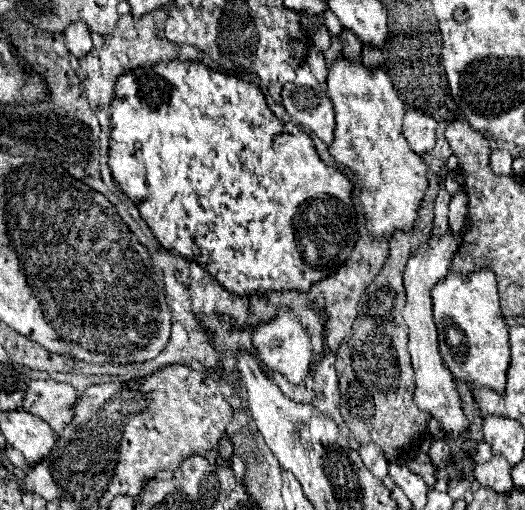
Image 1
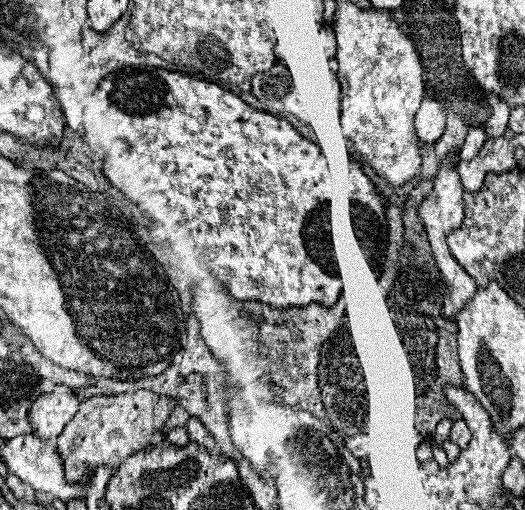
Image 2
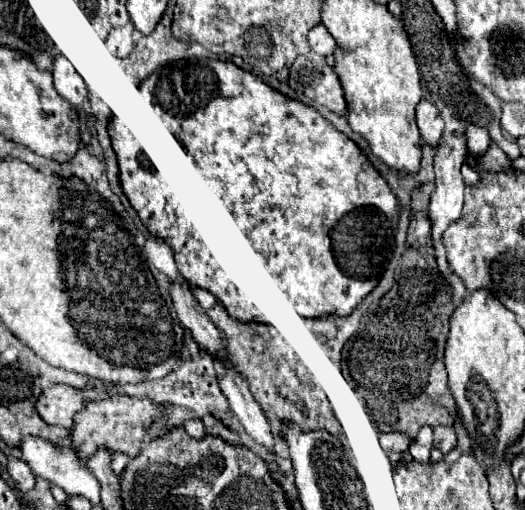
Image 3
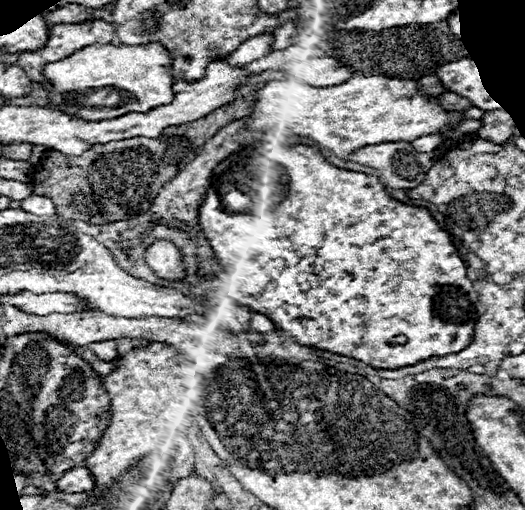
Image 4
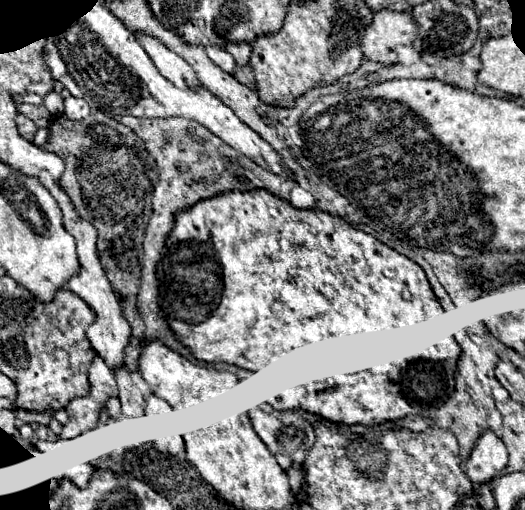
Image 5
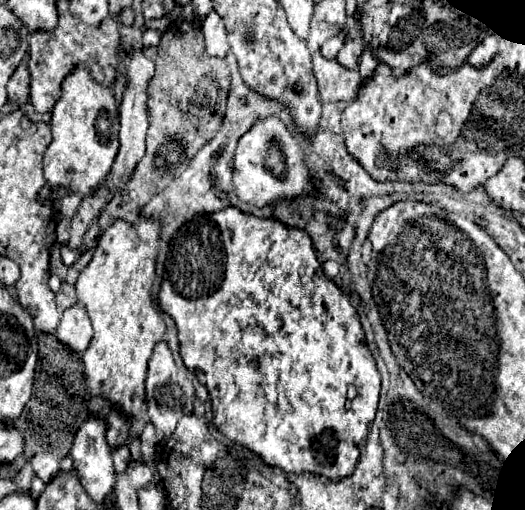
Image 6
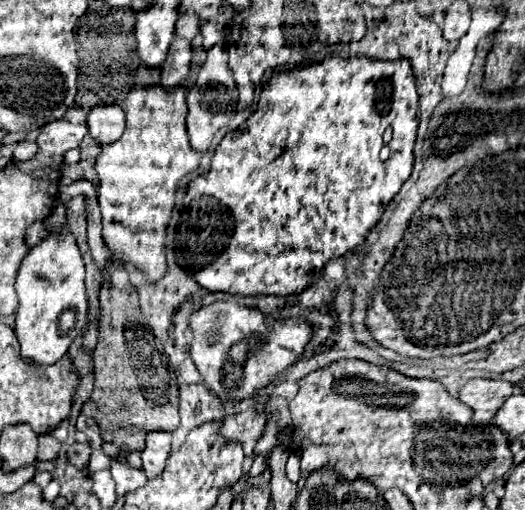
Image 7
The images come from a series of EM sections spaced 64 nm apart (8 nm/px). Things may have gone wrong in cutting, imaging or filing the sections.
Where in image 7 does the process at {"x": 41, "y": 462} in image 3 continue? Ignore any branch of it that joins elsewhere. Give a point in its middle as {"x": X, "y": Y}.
{"x": 519, "y": 413}

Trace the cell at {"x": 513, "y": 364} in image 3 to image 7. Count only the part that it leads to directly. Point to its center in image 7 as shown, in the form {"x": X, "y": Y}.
{"x": 51, "y": 308}

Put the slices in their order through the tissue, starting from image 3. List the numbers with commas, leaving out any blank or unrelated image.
3, 2, 5, 4, 1, 6, 7

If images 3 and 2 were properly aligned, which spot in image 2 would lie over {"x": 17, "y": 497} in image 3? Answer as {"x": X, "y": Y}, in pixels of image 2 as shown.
{"x": 11, "y": 502}

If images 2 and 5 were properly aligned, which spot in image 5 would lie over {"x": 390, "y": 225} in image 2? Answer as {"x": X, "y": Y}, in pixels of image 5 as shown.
{"x": 151, "y": 310}

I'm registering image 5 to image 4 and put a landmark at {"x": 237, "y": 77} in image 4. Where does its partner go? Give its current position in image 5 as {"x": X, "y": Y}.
{"x": 109, "y": 342}

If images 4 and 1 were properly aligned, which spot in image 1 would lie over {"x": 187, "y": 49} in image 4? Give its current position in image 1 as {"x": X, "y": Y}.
{"x": 478, "y": 259}

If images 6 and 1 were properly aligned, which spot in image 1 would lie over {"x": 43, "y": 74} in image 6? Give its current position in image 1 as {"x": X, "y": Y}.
{"x": 524, "y": 359}

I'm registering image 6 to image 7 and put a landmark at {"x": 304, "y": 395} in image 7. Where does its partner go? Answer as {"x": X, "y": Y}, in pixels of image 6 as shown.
{"x": 351, "y": 134}

